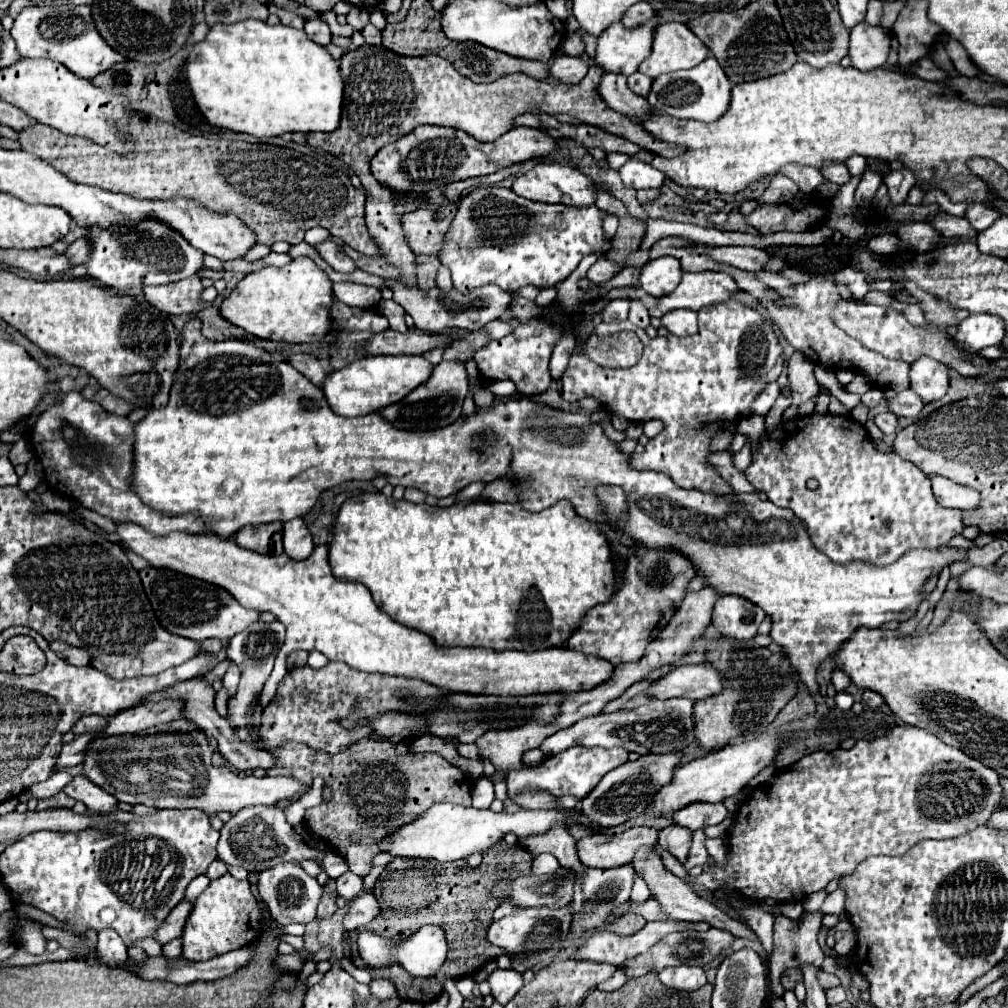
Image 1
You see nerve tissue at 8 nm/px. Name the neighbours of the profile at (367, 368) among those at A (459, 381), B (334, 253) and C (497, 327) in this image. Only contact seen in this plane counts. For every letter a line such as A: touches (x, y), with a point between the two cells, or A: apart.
A: touches (408, 392)
B: apart
C: apart

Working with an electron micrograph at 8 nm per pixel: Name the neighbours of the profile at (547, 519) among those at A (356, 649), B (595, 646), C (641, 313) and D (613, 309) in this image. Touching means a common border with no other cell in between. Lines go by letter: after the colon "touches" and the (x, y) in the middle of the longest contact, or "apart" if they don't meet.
A: touches (423, 631)
B: touches (587, 611)
C: apart
D: apart

